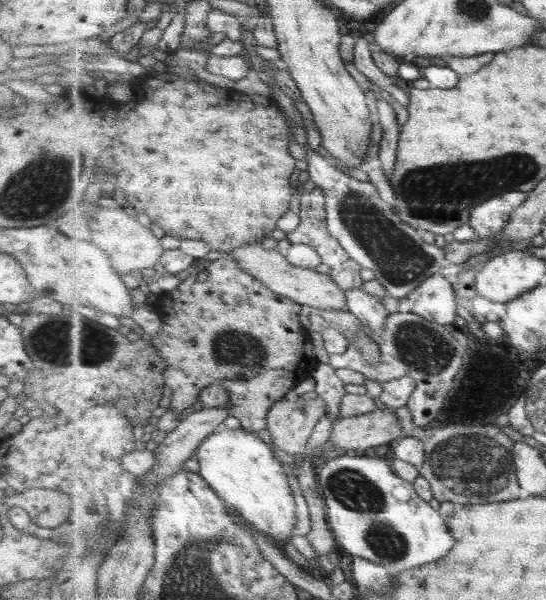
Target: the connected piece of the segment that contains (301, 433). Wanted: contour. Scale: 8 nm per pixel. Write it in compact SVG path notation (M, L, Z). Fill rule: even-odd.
M291 396L273 406L268 430L281 449L291 454L307 454L313 430L328 412L329 404L322 397L304 400Z

